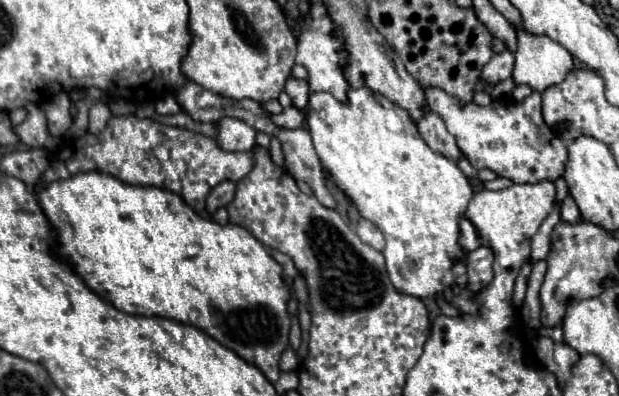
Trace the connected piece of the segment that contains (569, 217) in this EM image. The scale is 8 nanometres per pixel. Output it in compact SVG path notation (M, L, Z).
M566 196L562 202L560 202L560 222L568 222L568 224L578 224L580 222L580 210L574 202L572 196Z

